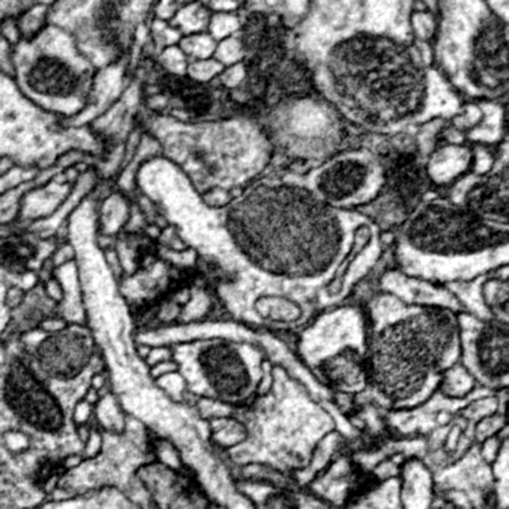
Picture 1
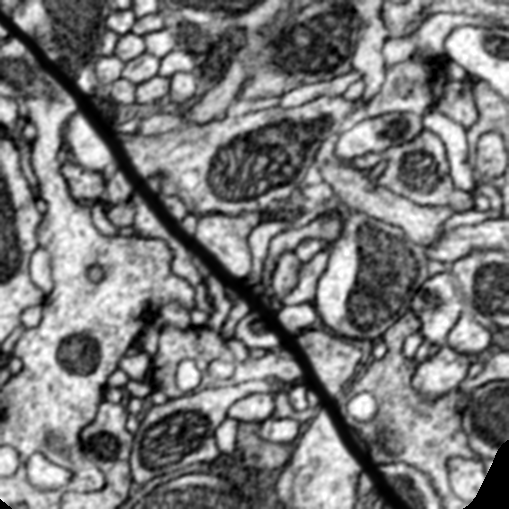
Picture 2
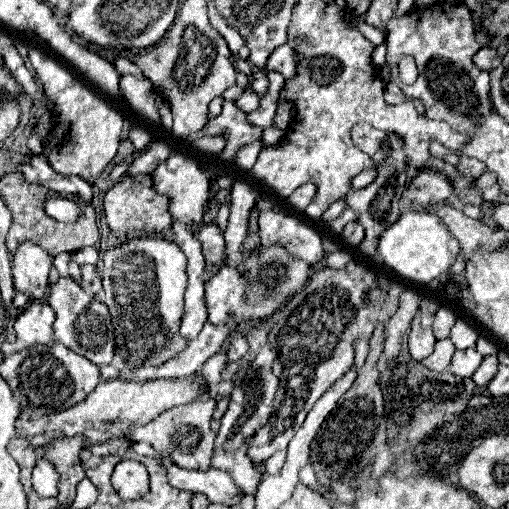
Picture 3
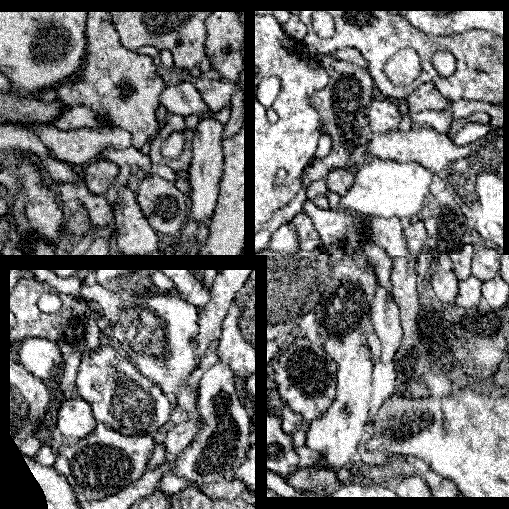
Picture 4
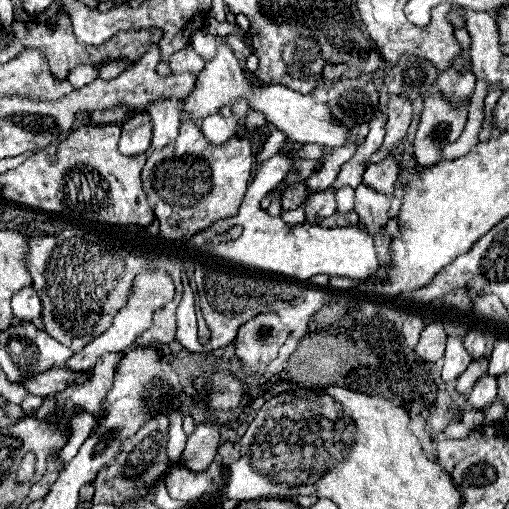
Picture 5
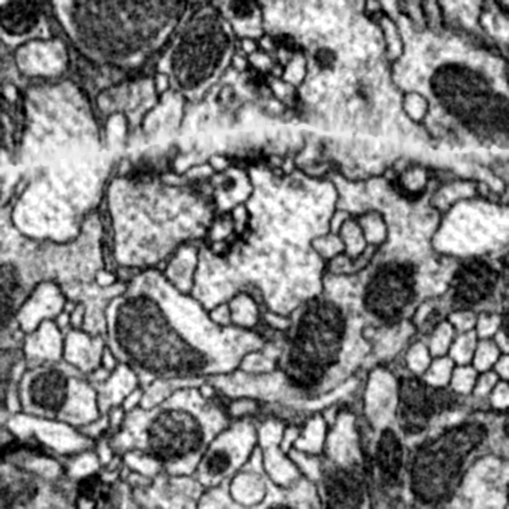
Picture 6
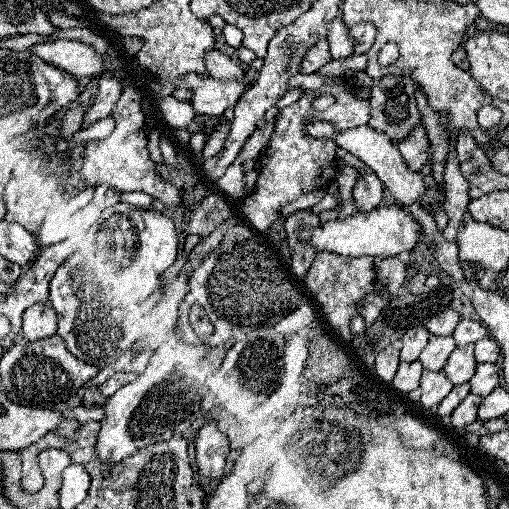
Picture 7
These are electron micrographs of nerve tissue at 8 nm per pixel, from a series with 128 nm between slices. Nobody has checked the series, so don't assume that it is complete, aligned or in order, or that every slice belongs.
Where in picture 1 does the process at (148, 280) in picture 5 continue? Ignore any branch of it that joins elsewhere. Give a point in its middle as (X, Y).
(395, 281)

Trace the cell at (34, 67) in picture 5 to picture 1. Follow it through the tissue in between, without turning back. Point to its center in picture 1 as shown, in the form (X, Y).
(139, 394)

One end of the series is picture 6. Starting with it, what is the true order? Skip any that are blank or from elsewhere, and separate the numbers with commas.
6, 2, 3, 4, 7, 1, 5

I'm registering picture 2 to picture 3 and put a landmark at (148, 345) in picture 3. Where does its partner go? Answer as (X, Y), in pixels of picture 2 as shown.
(390, 258)

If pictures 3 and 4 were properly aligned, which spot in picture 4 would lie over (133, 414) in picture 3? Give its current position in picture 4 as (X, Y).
(203, 471)

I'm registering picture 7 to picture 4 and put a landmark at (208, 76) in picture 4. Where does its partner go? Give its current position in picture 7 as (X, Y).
(268, 71)

